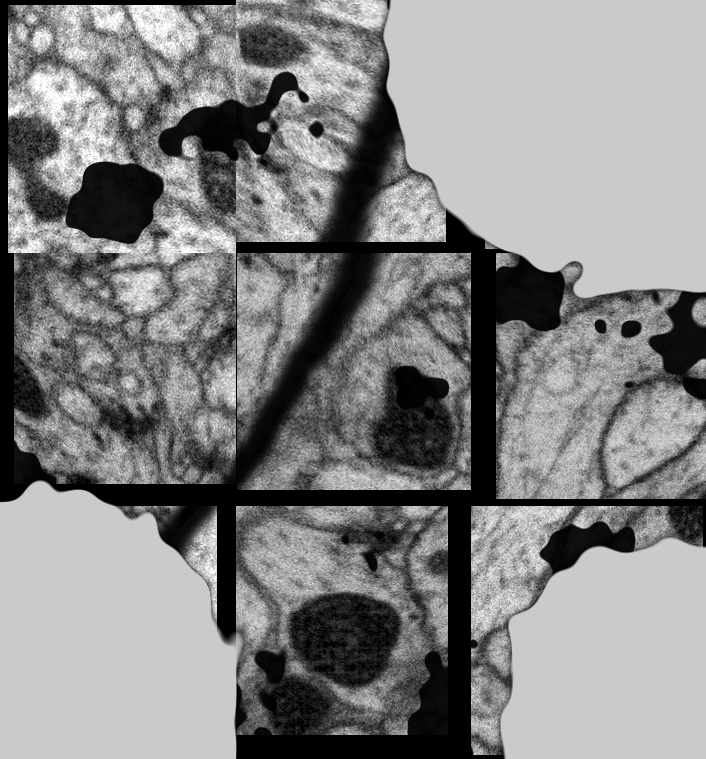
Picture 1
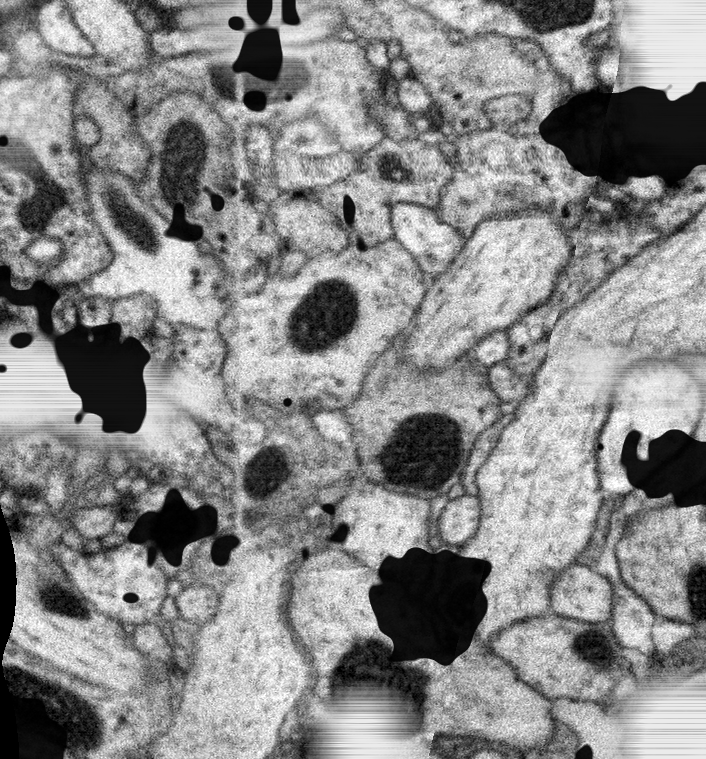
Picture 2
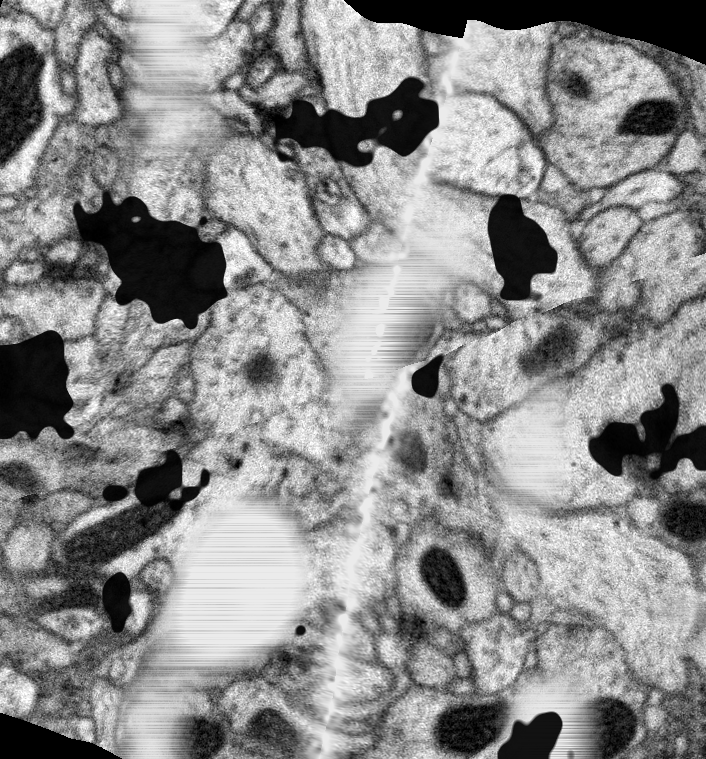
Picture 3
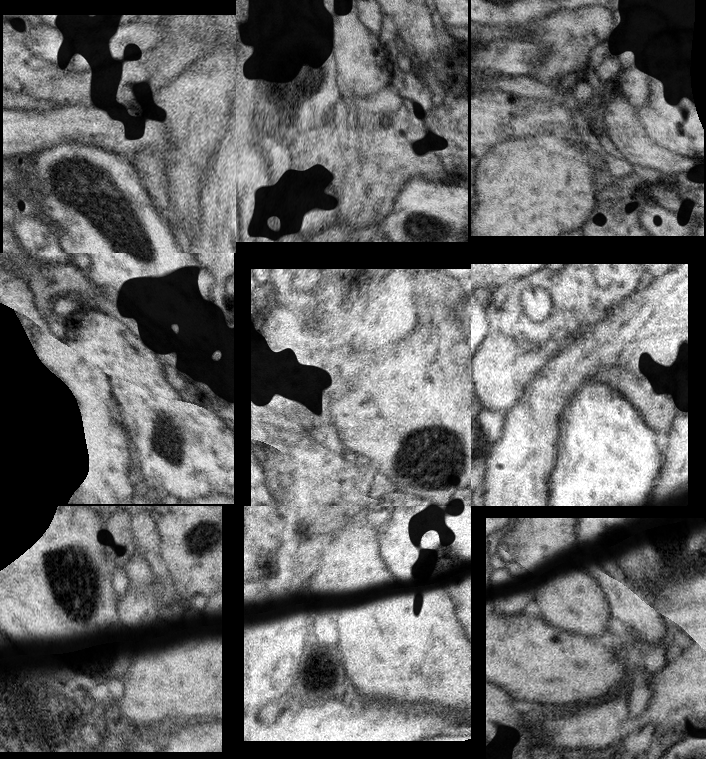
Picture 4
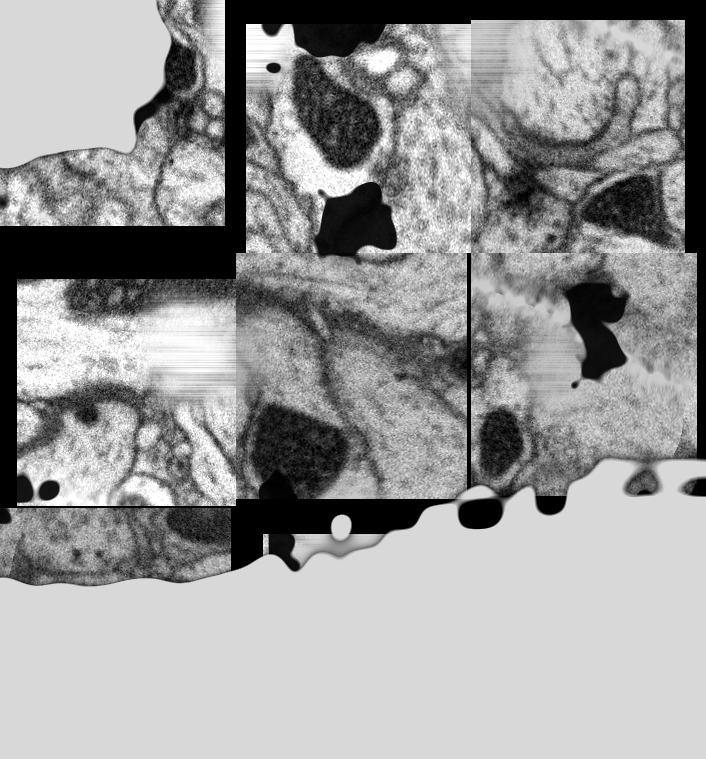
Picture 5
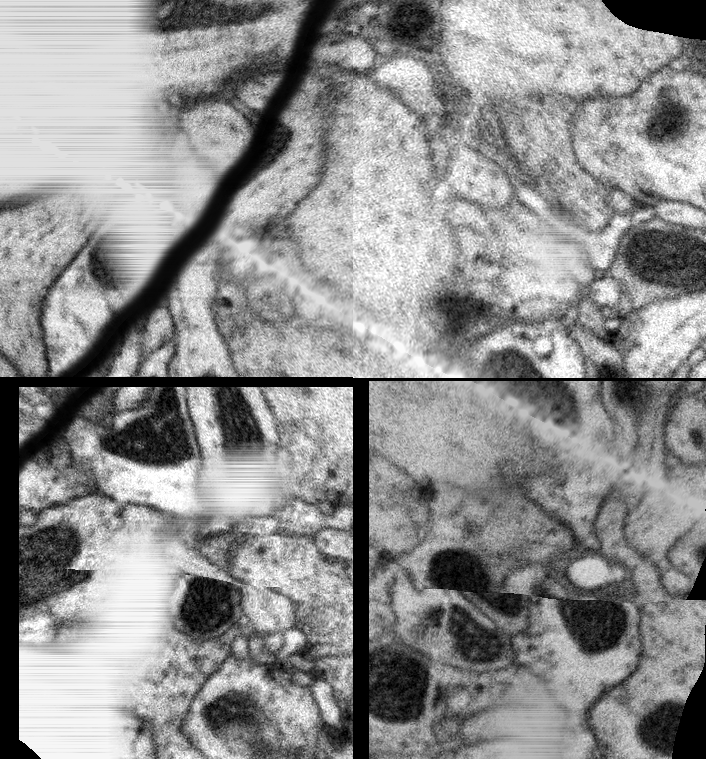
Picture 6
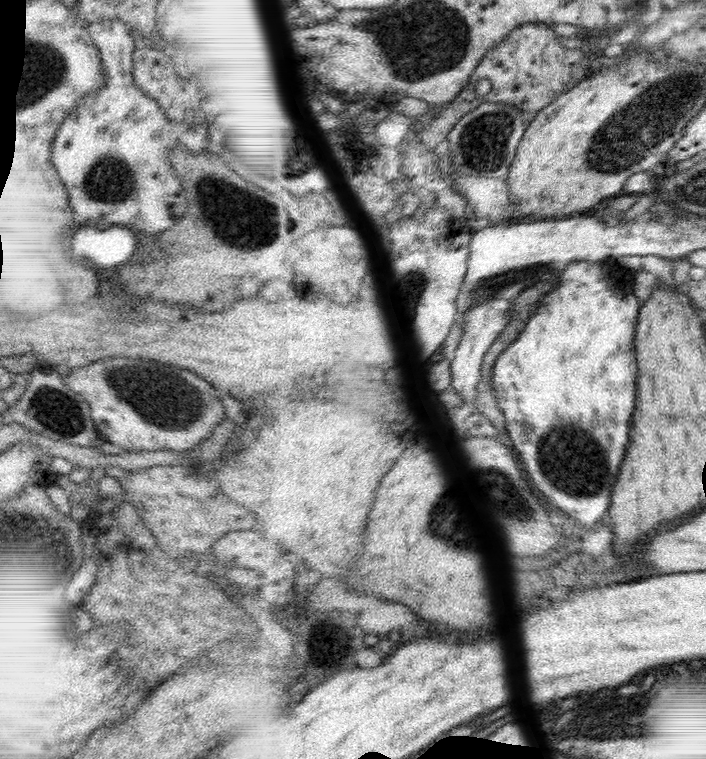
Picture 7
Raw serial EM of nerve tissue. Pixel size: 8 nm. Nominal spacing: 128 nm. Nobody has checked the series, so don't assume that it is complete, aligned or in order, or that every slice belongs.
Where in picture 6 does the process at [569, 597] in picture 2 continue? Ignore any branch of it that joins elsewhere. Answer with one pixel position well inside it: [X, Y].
[218, 135]

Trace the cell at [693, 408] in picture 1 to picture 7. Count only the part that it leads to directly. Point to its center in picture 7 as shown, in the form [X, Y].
[565, 386]

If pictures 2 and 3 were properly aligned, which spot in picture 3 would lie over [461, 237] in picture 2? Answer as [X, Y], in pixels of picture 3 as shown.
[231, 239]

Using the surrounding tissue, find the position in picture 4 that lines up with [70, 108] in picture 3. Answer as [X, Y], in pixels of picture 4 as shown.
[532, 36]

